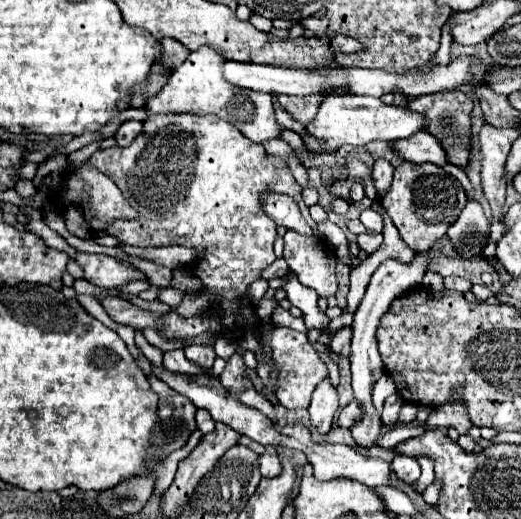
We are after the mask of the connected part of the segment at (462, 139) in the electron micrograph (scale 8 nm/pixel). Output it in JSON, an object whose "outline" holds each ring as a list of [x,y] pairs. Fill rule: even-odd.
{"outline":[[[459,89],[437,93],[437,95],[421,95],[417,99],[409,99],[409,109],[417,111],[419,115],[429,115],[429,123],[435,123],[437,119],[443,119],[441,125],[441,145],[445,147],[445,155],[449,155],[449,163],[455,167],[465,169],[469,165],[469,153],[471,153],[471,111],[473,111],[473,101],[461,93]]]}

